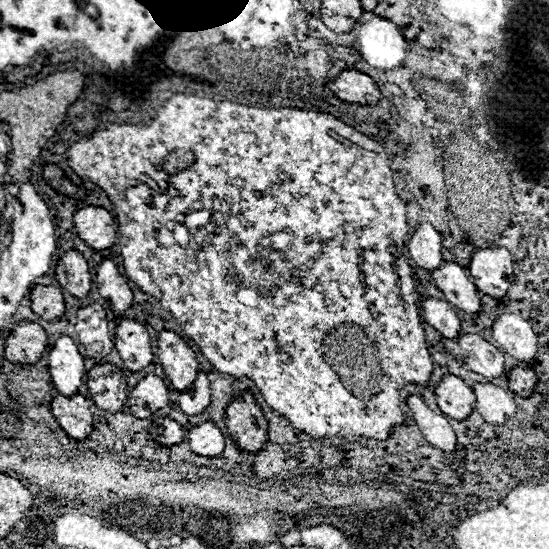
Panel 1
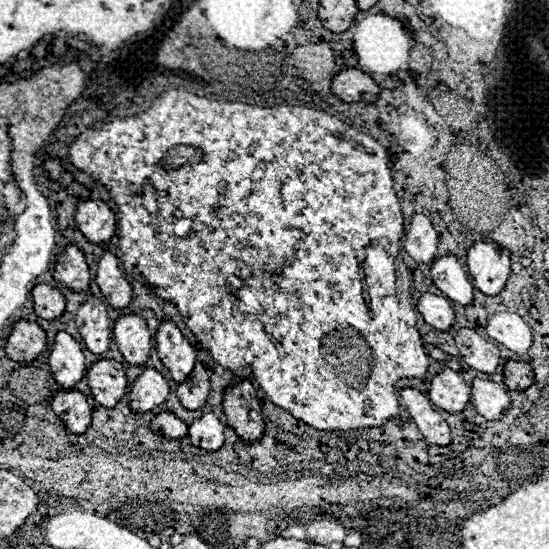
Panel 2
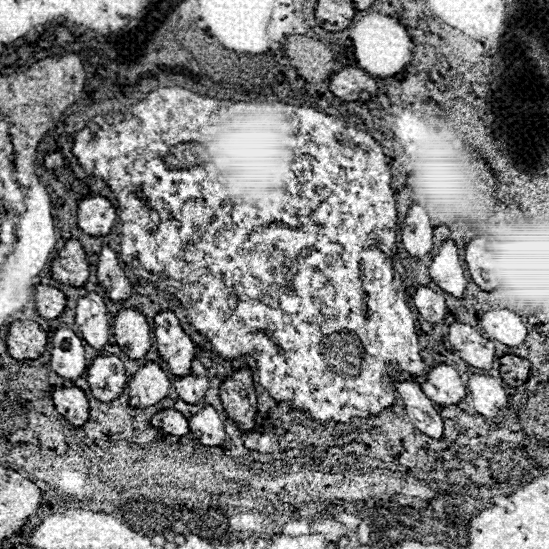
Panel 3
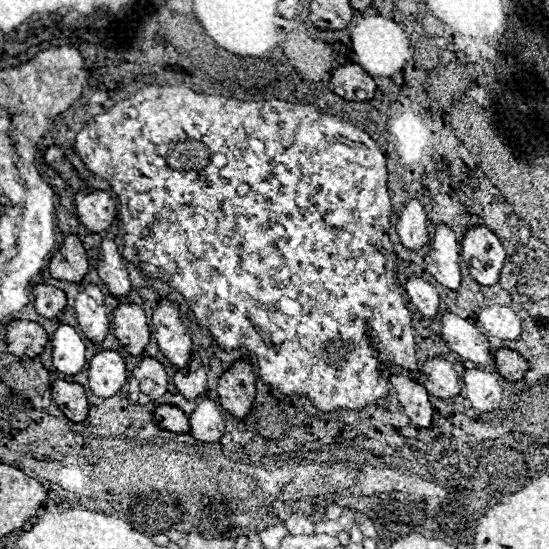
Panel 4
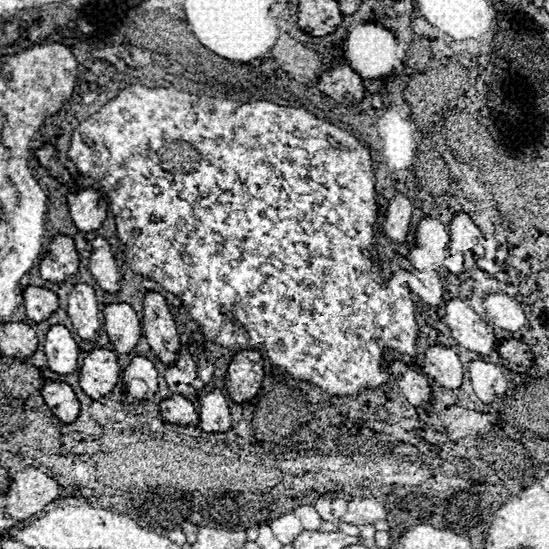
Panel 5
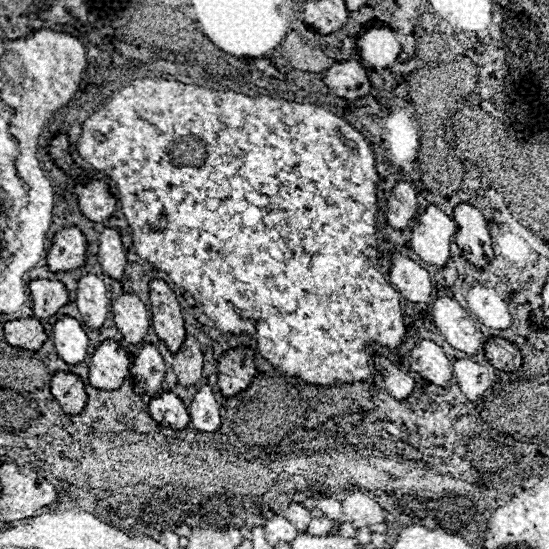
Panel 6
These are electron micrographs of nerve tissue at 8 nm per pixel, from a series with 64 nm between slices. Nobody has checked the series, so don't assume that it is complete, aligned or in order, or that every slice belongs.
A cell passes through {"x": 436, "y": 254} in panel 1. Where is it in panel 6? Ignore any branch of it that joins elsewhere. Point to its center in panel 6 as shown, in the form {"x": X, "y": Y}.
{"x": 403, "y": 206}

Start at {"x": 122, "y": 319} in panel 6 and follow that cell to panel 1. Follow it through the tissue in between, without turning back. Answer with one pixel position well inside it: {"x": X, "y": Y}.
{"x": 132, "y": 340}

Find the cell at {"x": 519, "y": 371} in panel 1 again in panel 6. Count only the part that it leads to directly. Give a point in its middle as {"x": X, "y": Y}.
{"x": 504, "y": 356}

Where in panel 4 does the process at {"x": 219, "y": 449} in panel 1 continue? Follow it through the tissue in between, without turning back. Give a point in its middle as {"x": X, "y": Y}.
{"x": 206, "y": 424}

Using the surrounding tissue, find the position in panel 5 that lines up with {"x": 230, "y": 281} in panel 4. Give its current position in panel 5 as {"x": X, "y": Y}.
{"x": 221, "y": 285}

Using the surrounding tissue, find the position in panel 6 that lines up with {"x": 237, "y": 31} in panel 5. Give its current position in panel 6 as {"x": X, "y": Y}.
{"x": 246, "y": 27}

